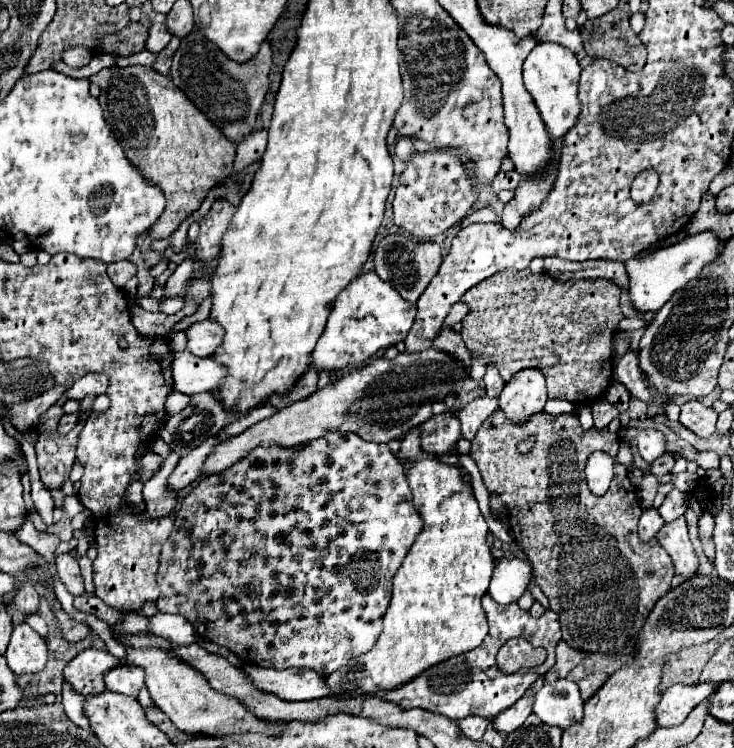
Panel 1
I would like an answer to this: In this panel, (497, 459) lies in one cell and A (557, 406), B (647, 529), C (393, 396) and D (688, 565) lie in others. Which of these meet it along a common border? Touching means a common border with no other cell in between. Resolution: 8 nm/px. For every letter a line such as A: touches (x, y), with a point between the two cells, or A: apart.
A: touches (558, 414)
B: touches (637, 531)
C: apart
D: touches (666, 554)

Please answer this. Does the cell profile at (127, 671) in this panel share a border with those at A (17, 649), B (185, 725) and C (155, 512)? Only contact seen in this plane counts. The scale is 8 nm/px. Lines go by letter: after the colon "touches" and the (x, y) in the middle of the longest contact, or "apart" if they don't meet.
A: apart
B: touches (139, 667)
C: apart

